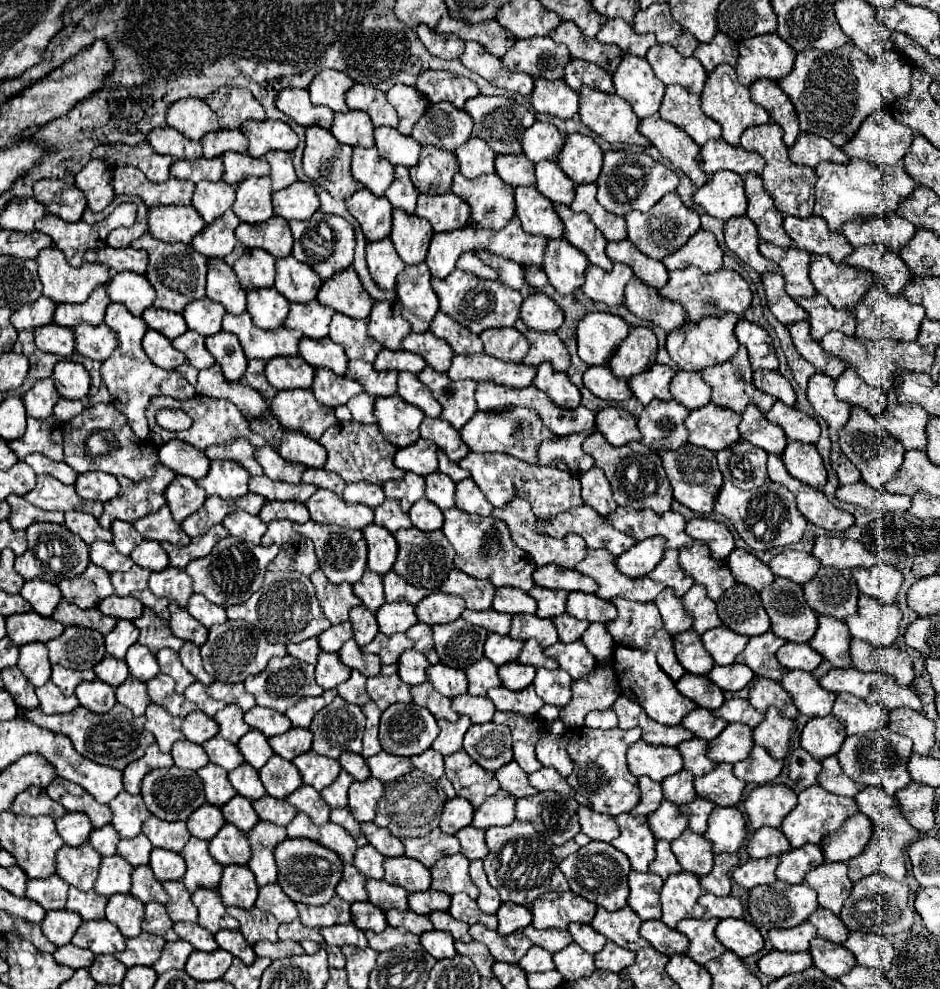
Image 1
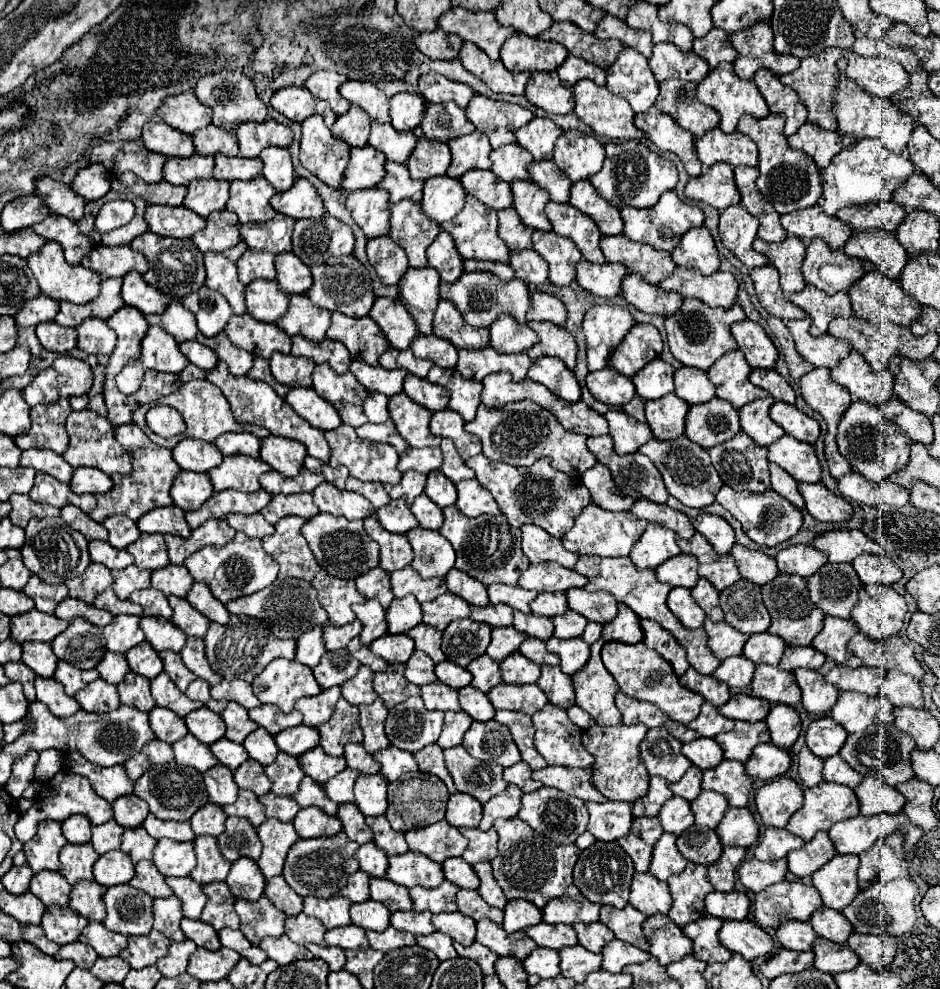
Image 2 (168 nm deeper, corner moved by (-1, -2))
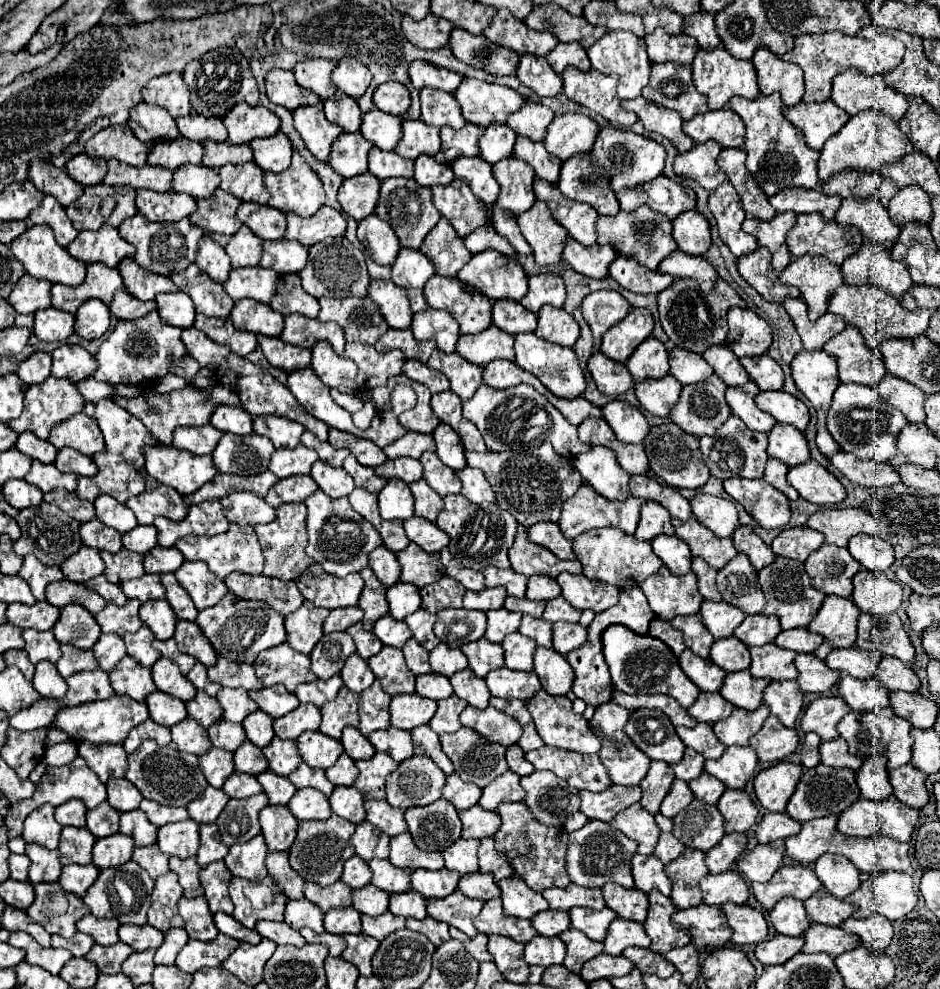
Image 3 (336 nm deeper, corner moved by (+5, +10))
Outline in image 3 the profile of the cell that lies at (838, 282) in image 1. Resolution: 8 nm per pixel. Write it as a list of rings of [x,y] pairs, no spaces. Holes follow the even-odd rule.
[[[818,212],[798,216],[794,228],[786,234],[790,254],[820,254],[838,266],[846,256],[858,252],[862,242],[864,236],[858,228],[842,228],[834,220],[822,220]]]

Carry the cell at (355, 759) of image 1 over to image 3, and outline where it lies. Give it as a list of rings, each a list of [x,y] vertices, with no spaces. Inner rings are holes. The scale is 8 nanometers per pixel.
[[[344,728],[344,734],[340,738],[342,746],[344,746],[344,752],[348,756],[352,756],[354,760],[362,760],[362,758],[370,758],[374,756],[374,746],[370,744],[370,740],[366,736],[362,736],[362,732],[358,732],[358,728]]]

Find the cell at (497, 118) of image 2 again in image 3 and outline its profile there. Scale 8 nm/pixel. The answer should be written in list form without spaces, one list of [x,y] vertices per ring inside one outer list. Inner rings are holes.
[[[464,78],[460,88],[454,92],[454,98],[462,106],[464,118],[480,126],[488,126],[492,122],[504,124],[508,114],[516,112],[524,102],[524,98],[508,86],[474,78]]]

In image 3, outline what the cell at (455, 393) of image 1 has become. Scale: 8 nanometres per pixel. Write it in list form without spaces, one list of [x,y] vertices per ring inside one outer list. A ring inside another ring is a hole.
[[[436,348],[428,360],[428,366],[444,372],[452,384],[452,392],[456,392],[462,400],[472,398],[478,386],[482,384],[482,368],[478,364],[470,364],[456,352],[444,354]]]

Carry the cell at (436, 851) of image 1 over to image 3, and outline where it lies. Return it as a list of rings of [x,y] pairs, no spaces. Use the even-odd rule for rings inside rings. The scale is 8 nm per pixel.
[[[440,798],[428,806],[414,806],[404,812],[408,830],[414,838],[414,844],[420,850],[434,852],[444,850],[460,838],[462,822],[456,808]]]

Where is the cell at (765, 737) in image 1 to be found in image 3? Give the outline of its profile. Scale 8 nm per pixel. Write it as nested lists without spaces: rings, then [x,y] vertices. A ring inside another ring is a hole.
[[[772,680],[764,690],[764,704],[784,726],[794,728],[794,722],[804,706],[804,694],[800,692],[796,680]]]

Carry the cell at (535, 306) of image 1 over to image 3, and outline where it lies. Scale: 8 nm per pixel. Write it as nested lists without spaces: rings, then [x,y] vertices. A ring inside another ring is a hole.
[[[536,274],[530,276],[530,288],[520,304],[530,312],[538,312],[544,304],[564,306],[566,300],[566,286],[560,274]]]

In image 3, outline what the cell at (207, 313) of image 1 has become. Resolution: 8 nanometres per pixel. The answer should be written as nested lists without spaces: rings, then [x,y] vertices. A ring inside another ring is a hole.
[[[190,264],[182,272],[172,272],[170,278],[178,290],[186,292],[192,298],[196,312],[216,318],[226,318],[232,312],[234,300],[226,296],[222,284],[210,280],[210,276],[206,276],[206,272],[202,272],[196,264]]]

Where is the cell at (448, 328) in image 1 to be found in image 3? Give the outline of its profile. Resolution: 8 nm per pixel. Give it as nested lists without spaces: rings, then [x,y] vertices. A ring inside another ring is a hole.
[[[434,274],[424,286],[424,294],[430,308],[450,312],[450,316],[460,324],[460,334],[478,334],[492,324],[492,302],[488,296],[482,296],[482,292],[474,292],[470,284]]]

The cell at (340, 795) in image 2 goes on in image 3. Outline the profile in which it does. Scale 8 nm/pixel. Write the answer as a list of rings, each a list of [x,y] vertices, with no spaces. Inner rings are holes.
[[[342,754],[338,758],[338,764],[330,766],[326,770],[326,776],[334,786],[352,786],[354,780],[358,778],[358,768],[356,768],[356,764],[354,764],[354,760],[350,756]]]

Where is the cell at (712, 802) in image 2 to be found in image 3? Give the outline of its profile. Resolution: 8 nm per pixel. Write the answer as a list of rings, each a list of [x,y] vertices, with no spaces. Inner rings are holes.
[[[702,772],[698,778],[694,778],[690,782],[690,788],[692,788],[696,798],[700,798],[708,804],[716,804],[720,800],[720,796],[724,794],[724,790],[726,790],[726,786],[718,778],[710,776],[708,772]]]

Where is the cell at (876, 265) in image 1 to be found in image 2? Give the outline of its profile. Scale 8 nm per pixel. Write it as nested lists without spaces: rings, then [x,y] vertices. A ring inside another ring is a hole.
[[[882,230],[854,234],[844,246],[844,254],[850,258],[872,260],[876,268],[890,280],[898,280],[908,262],[908,254],[896,240],[896,234]]]

